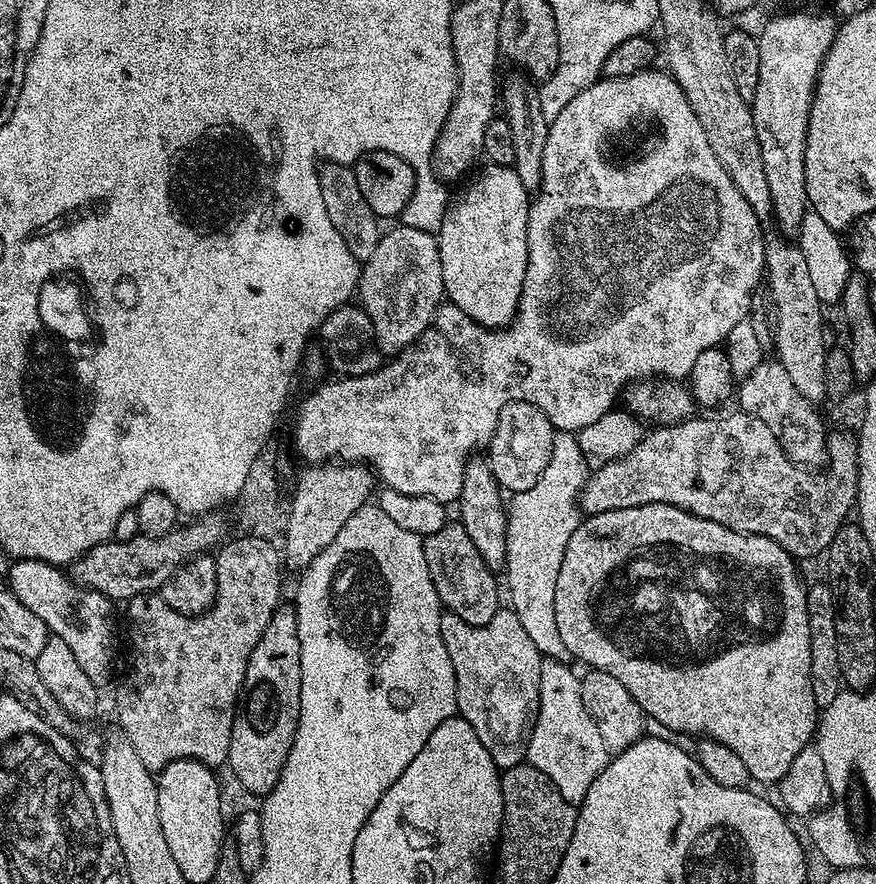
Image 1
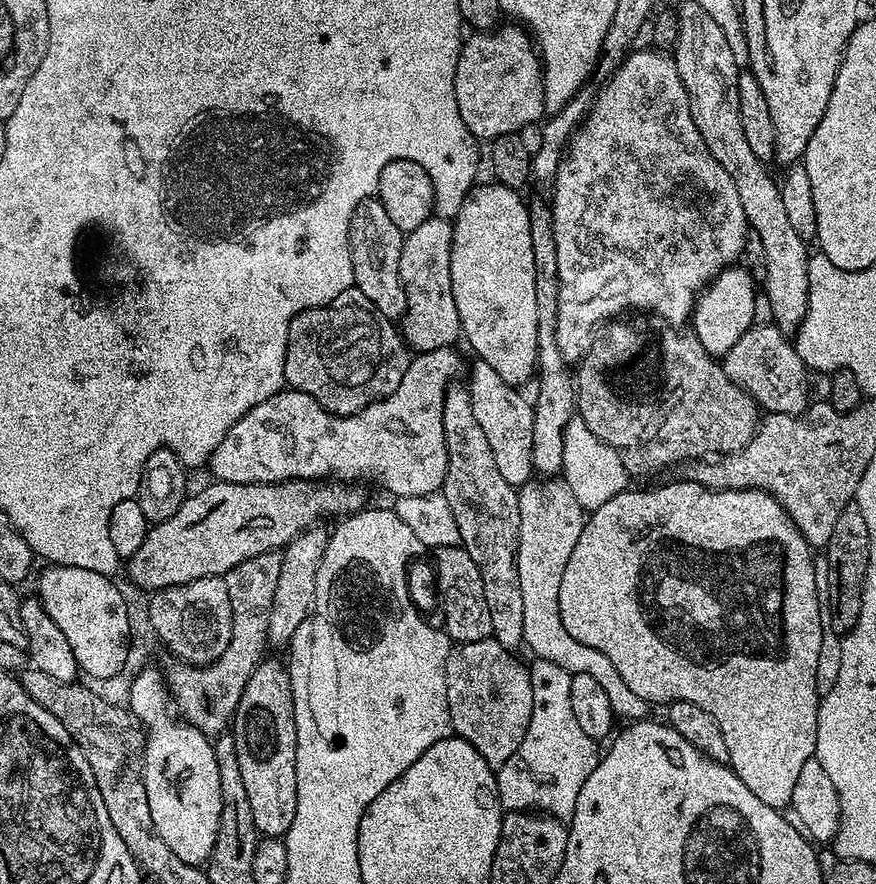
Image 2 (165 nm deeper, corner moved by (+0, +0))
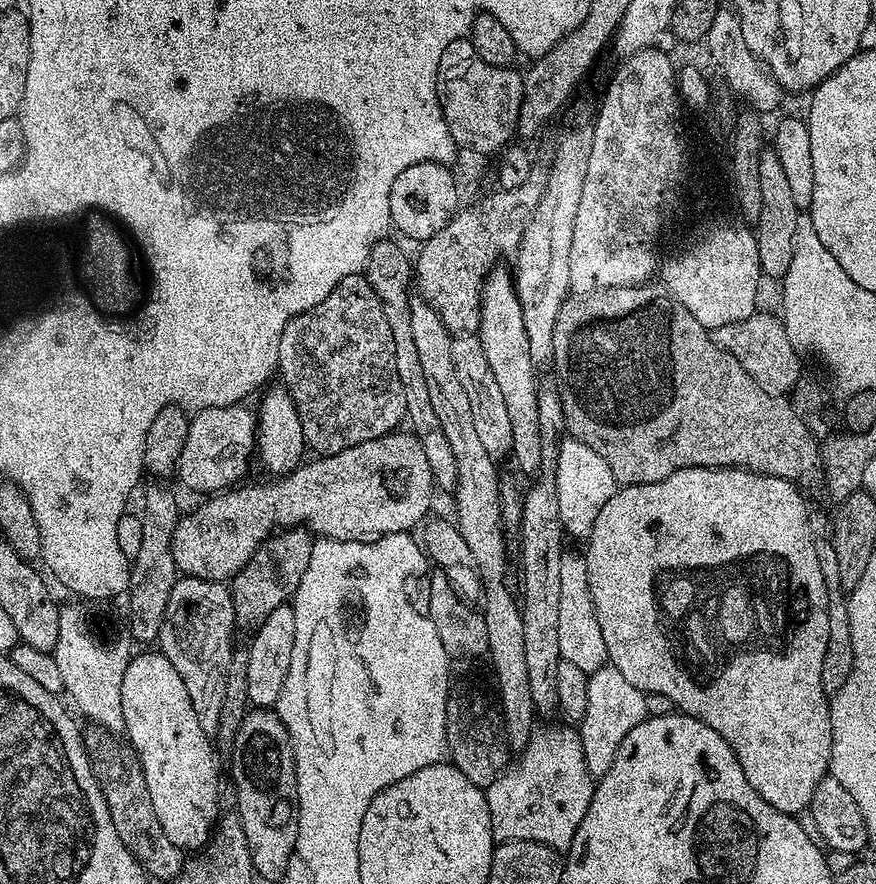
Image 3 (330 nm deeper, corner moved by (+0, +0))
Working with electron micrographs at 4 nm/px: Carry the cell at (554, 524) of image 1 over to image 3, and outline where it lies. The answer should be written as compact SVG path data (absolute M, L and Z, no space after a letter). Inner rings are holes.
M565 551L561 567L562 599L558 605L558 650L560 658L578 666L589 674L608 663L606 641L602 639L602 626L598 626L598 614L594 614L594 602L588 589L586 558L579 551Z

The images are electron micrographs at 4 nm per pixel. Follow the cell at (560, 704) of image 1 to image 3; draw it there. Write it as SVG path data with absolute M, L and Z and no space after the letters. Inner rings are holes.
M567 723L564 724L548 724L545 728L537 727L532 737L528 739L523 752L519 753L517 760L520 761L516 760L486 789L484 797L490 810L493 841L538 842L542 846L550 846L557 854L567 853L569 846L574 842L574 834L578 834L578 826L582 826L582 818L586 818L586 810L590 806L594 777L586 766L586 758L582 758L579 731Z

